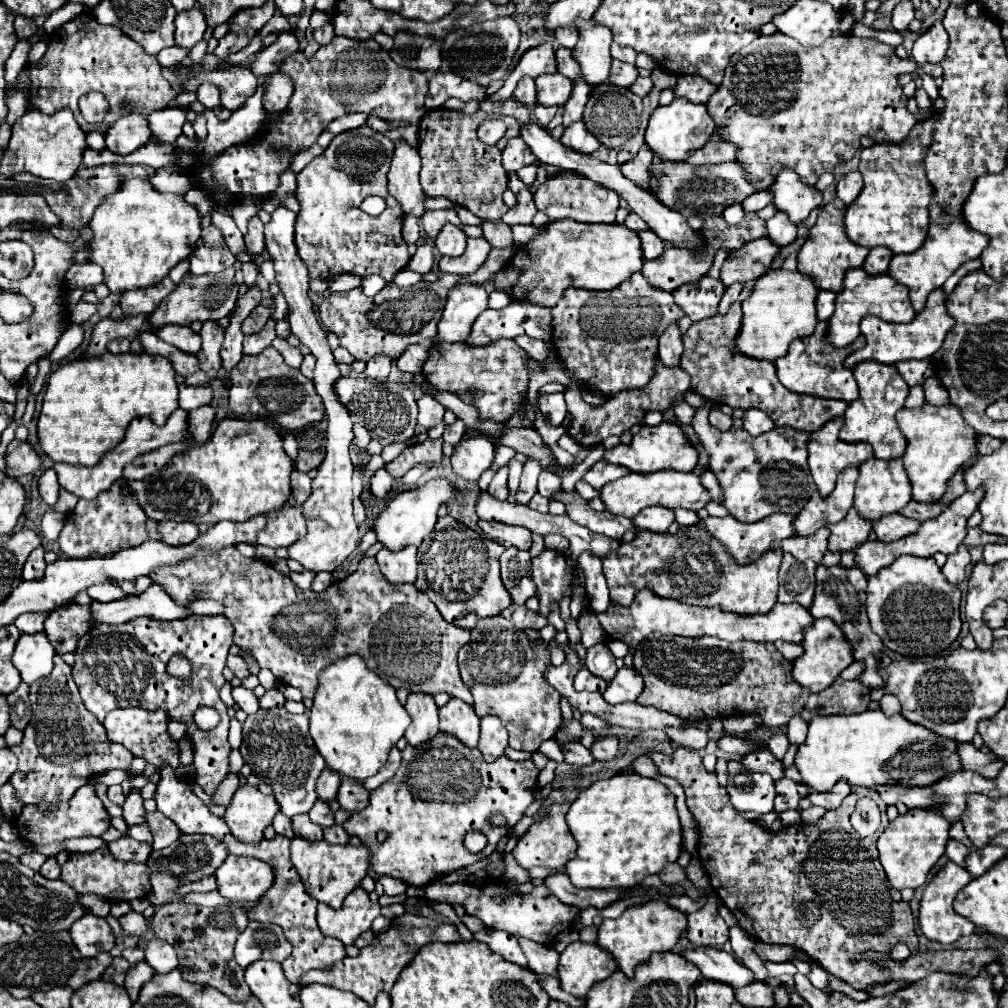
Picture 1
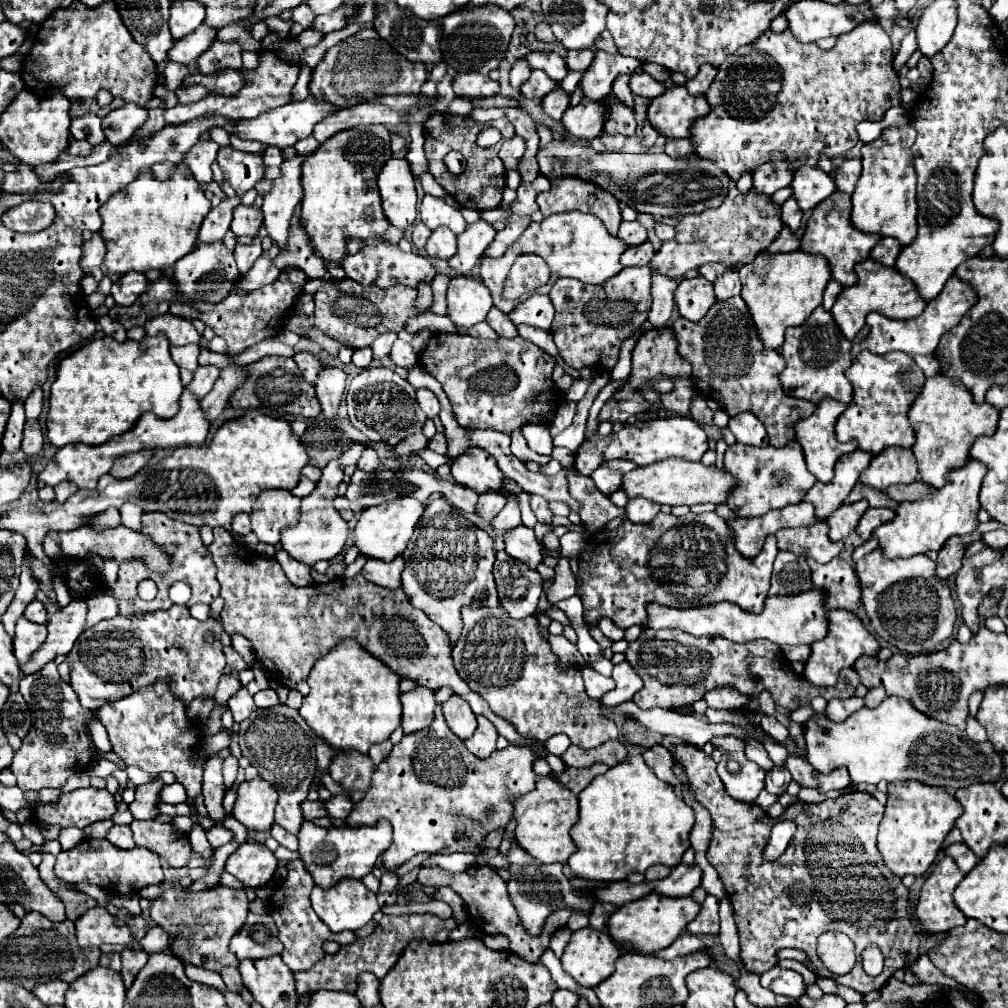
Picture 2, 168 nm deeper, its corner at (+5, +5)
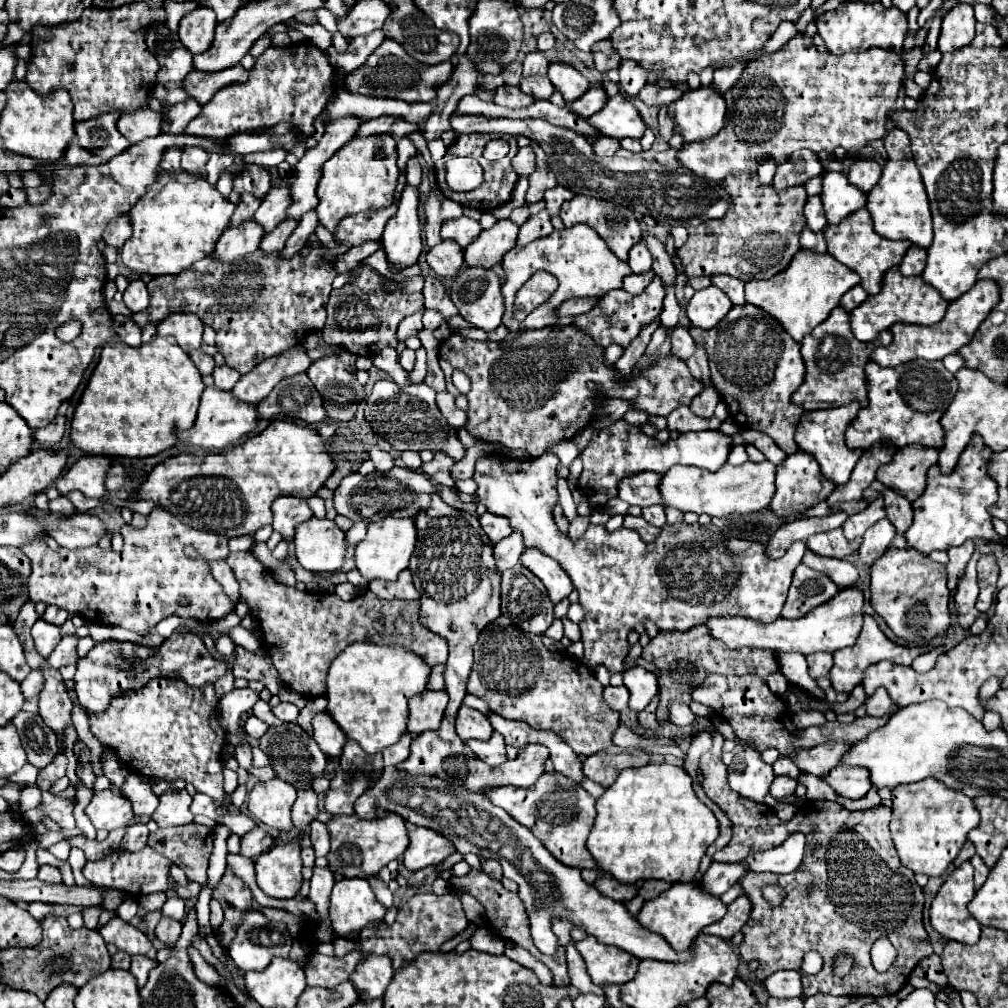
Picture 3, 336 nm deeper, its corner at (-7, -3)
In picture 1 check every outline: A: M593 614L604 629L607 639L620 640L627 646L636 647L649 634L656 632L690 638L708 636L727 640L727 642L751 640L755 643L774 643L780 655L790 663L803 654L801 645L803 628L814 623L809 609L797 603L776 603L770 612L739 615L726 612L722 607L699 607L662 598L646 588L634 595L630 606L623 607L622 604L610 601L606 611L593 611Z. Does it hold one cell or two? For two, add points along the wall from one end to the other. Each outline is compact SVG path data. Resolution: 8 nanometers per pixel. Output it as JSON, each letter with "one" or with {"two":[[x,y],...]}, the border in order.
{"A":{"two":[[773,642],[776,639],[784,639],[787,642],[800,644]]}}

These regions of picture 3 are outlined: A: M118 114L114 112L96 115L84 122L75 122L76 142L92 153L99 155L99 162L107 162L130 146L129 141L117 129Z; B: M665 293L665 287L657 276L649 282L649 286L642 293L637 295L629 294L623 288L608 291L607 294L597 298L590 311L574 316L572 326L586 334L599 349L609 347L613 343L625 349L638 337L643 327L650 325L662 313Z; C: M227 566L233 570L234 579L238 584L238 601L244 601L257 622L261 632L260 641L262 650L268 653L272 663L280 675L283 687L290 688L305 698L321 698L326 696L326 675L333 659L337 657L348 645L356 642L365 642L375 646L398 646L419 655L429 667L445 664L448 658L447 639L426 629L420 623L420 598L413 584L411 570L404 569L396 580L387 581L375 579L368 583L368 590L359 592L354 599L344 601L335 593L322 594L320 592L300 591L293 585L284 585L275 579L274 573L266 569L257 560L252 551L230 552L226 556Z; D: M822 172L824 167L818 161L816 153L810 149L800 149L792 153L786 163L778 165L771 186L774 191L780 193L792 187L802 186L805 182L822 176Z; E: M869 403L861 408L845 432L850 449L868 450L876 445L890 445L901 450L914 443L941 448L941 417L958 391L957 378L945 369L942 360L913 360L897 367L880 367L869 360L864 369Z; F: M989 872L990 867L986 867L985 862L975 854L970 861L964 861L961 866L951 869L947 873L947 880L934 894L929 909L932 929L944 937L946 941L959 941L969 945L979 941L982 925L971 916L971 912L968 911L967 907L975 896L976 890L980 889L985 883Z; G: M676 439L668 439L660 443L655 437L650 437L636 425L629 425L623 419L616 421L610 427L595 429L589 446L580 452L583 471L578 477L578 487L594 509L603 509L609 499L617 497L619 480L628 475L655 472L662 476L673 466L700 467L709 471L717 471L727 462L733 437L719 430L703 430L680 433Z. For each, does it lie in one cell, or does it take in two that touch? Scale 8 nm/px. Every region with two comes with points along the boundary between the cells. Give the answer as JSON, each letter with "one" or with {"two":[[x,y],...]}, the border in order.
{"A":"one","B":"one","C":{"two":[[367,590],[371,590],[380,598],[389,600],[417,600]]},"D":"one","E":"one","F":{"two":[[970,861],[970,865],[973,868],[973,886],[976,889]]},"G":"one"}

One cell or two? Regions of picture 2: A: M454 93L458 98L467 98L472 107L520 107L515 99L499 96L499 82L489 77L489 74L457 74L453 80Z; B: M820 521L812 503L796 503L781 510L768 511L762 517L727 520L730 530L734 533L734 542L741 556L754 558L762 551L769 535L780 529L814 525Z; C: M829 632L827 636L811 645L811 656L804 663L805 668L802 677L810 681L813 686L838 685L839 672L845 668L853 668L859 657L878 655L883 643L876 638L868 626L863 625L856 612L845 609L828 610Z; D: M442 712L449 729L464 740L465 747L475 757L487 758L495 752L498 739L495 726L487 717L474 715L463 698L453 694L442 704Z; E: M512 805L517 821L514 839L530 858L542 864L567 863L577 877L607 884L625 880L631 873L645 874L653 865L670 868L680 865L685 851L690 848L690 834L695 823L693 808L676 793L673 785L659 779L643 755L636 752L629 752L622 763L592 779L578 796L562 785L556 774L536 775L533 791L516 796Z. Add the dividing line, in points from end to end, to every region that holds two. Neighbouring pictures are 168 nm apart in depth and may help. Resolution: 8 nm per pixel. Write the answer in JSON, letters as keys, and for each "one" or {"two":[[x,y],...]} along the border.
{"A":{"two":[[498,95],[471,97],[469,99]]},"B":"one","C":"one","D":{"two":[[476,716],[477,724],[472,734],[464,740]]},"E":{"two":[[578,796],[578,818],[569,830],[575,849],[566,860],[567,862]]}}

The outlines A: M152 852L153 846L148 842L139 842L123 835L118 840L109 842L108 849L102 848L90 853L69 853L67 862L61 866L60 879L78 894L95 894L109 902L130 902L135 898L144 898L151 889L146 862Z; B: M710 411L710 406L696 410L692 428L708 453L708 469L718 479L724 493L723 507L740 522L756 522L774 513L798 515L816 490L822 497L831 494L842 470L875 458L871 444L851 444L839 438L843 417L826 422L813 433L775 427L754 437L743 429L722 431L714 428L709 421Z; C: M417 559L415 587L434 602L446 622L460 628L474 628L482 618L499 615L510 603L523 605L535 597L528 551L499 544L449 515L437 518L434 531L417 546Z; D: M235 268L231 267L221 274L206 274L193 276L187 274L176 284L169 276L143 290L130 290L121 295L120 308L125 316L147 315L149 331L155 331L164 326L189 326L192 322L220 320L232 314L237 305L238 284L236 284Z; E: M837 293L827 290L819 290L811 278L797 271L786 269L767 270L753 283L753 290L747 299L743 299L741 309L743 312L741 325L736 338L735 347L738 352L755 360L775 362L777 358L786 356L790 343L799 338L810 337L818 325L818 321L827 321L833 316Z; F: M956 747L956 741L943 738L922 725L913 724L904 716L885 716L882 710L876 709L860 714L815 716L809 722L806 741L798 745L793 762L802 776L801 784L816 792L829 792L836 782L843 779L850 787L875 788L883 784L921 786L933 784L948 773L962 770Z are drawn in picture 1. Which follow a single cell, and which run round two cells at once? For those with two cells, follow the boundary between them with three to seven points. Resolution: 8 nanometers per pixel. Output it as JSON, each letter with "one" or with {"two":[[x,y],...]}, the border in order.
{"A":{"two":[[108,848],[109,853],[118,860],[145,863]]},"B":{"two":[[810,433],[807,441],[806,460],[811,478],[817,489]]},"C":{"two":[[506,546],[498,558],[498,563],[500,579],[512,602]]},"D":{"two":[[177,284],[163,300],[147,315]]},"E":{"two":[[819,290],[814,303],[816,317],[819,320]]},"F":"one"}

